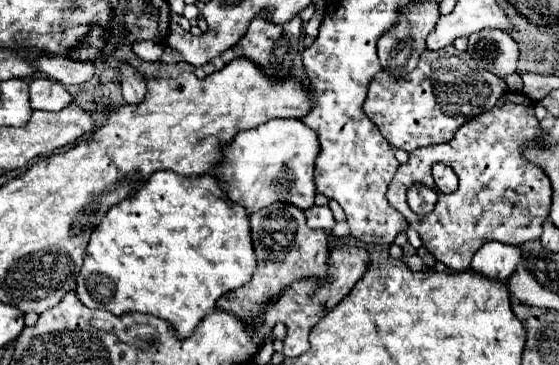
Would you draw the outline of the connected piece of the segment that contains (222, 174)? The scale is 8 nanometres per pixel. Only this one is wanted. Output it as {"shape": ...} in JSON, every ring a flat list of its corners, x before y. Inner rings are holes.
{"shape":[[273,118,257,128,239,132,225,148,225,164,217,166,213,174,221,180,229,198,243,204,247,214,269,206,277,200,295,204,297,208,311,208,315,198,315,160,321,146,317,134,297,118]]}

